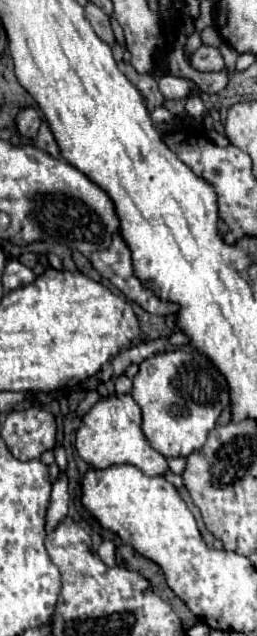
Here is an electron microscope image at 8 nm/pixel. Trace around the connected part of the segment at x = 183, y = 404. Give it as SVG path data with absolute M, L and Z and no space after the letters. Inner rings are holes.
M173 349L165 353L157 353L155 357L145 359L139 365L139 373L133 379L131 391L135 403L143 411L141 429L155 451L163 457L187 457L191 451L197 451L207 441L209 429L215 427L217 417L223 409L229 407L229 389L223 375L213 367L213 363L199 351L193 349Z

